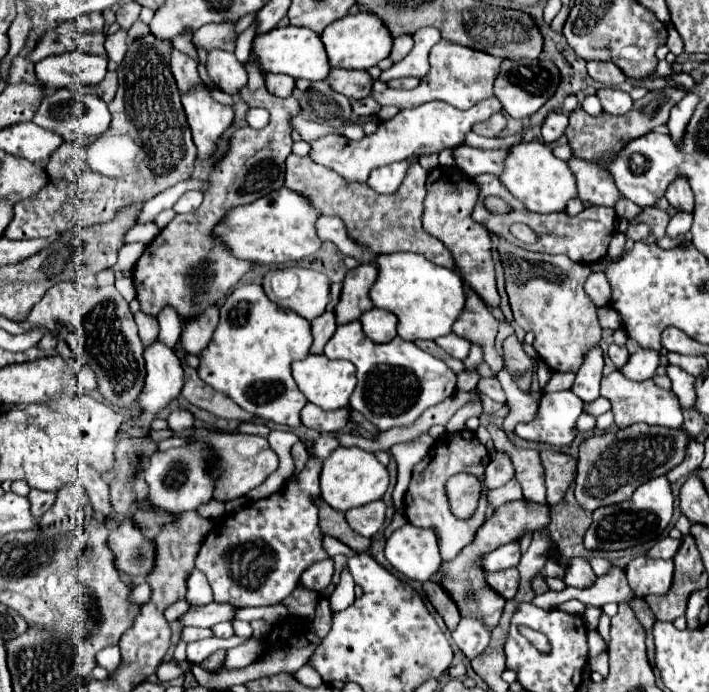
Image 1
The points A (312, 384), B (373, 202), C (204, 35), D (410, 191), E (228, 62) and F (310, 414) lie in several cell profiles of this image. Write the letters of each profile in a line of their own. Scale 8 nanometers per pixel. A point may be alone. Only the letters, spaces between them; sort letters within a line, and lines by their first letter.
A
B D
C
E
F

